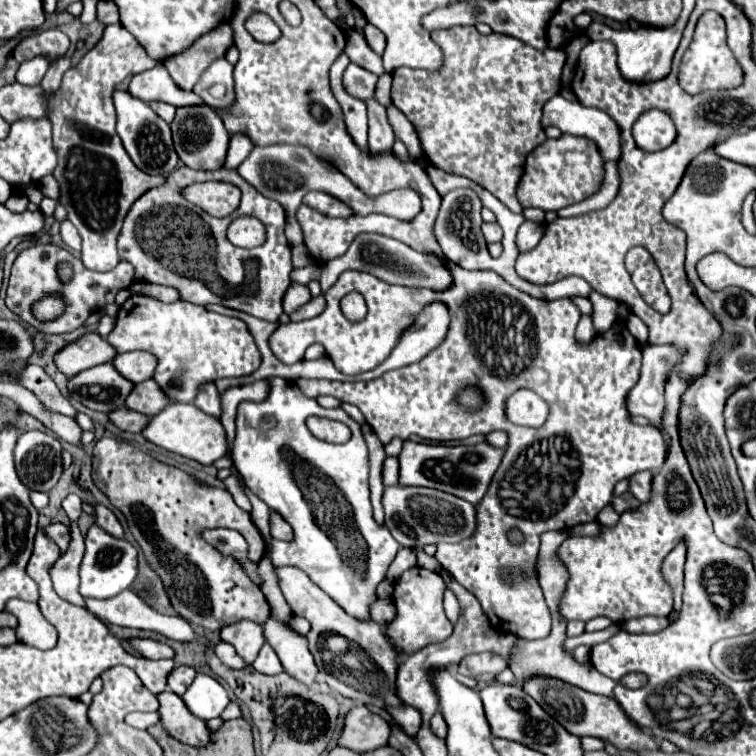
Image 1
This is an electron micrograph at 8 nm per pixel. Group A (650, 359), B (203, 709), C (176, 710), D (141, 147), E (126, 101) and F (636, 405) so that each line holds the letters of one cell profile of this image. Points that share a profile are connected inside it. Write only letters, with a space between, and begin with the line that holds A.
A F
B
C
D E

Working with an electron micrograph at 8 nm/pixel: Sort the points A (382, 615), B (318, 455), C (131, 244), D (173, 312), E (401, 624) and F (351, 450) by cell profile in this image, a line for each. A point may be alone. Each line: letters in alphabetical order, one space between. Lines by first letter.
A
B F
C
D
E

